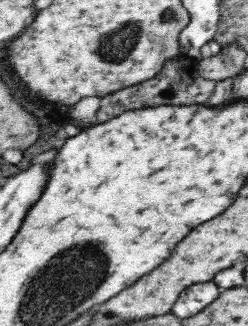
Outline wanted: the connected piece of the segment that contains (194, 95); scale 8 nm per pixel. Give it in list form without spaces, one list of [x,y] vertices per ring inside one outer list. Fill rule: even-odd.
[[[180,54],[166,61],[164,67],[154,76],[154,79],[142,81],[140,85],[132,85],[126,89],[120,89],[112,95],[106,95],[100,103],[98,111],[98,123],[104,123],[112,117],[118,117],[124,111],[130,109],[142,109],[142,107],[156,107],[156,105],[192,105],[192,103],[206,103],[215,91],[216,81],[204,79],[198,74],[199,61]]]

